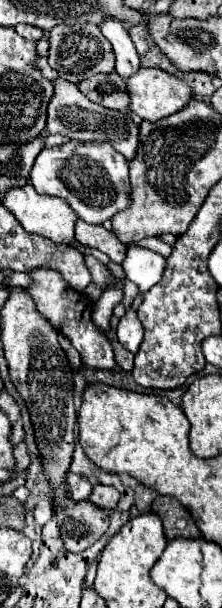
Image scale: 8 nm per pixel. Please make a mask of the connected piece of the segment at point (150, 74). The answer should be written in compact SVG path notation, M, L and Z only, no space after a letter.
M140 68L126 80L126 88L130 96L128 108L150 122L182 110L192 98L192 90L184 80L158 68Z

